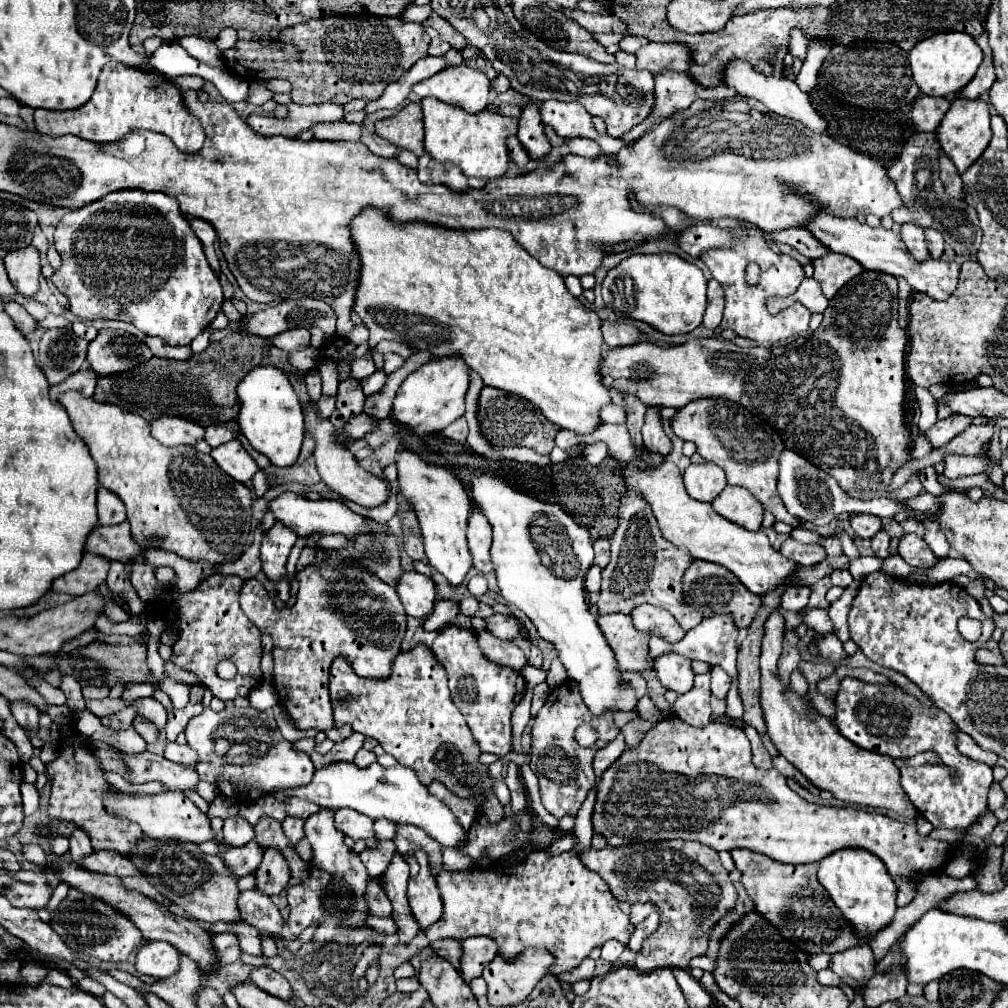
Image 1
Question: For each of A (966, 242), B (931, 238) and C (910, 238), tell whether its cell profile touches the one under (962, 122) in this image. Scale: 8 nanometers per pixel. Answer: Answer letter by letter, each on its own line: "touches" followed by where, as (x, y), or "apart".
A: touches (938, 141)
B: apart
C: apart

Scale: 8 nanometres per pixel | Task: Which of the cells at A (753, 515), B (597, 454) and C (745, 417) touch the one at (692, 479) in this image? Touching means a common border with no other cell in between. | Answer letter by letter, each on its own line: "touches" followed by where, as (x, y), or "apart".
A: touches (719, 493)
B: apart
C: touches (720, 467)

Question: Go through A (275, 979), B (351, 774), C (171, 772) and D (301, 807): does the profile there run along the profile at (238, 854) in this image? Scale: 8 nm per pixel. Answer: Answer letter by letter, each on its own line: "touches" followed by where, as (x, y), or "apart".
A: apart
B: apart
C: apart
D: apart

